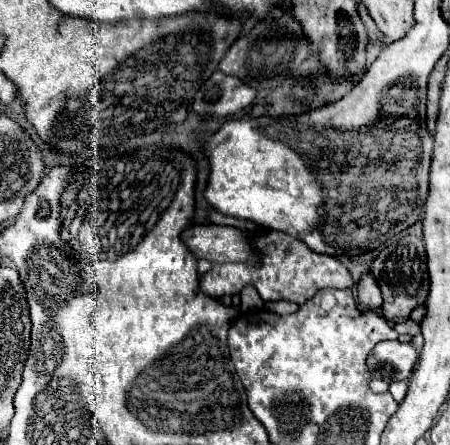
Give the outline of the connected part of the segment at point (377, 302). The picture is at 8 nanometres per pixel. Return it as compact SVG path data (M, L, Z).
M363 274L359 284L357 284L357 296L359 296L359 302L367 308L367 310L379 310L381 308L381 290L379 290L379 284L377 280L373 278L373 274Z

